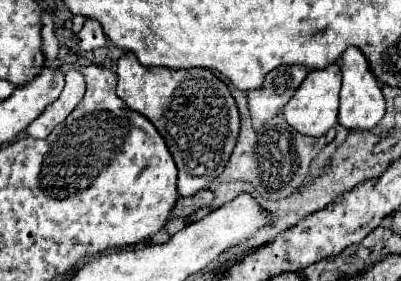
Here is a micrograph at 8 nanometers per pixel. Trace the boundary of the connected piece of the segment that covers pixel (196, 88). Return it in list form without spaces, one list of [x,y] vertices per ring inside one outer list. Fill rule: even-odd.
[[[124,53],[118,61],[118,89],[116,95],[134,111],[146,115],[158,129],[158,133],[164,137],[168,151],[178,167],[178,193],[182,197],[194,195],[200,189],[208,187],[212,179],[216,179],[222,169],[226,167],[226,161],[230,159],[230,153],[236,145],[238,131],[240,131],[240,117],[238,107],[234,103],[234,97],[230,95],[228,87],[212,75],[208,69],[180,69],[170,71],[166,67],[144,67],[134,53]]]

